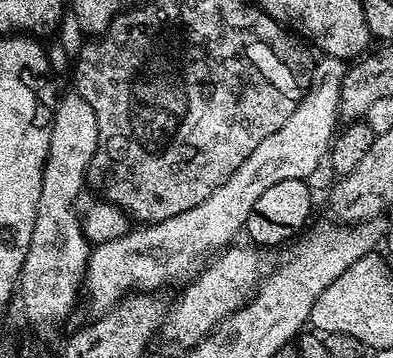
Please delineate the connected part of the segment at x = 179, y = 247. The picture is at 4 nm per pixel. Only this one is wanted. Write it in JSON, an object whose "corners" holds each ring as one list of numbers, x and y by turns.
{"corners":[[322,55,320,59,318,64,316,61,312,65,311,79,308,81,310,84,307,84,304,89,299,106,291,114,291,118,287,118,287,122,283,122,283,126,279,126,275,134,267,134,267,138,263,138,263,142,259,142,259,146,251,150,243,166,239,166,239,170,235,170,235,174,231,174,231,178,227,178,227,182,223,182,223,186,219,186,215,194,207,194,207,198,203,198,199,206,191,206,191,210,183,210,183,214,175,214,175,218,167,218,158,224,134,227,122,237,98,244,90,251,89,265,85,268,83,277,83,292,84,295,89,295,90,302,97,307,97,310,108,310,115,307,124,296,153,294,161,290,157,288,165,288,168,284,175,283,176,280,184,281,186,279,184,276,189,271,192,273,202,261,230,247,236,241,233,239,239,234,242,235,255,202,259,202,259,197,269,187,288,180,308,181,309,176,328,157,329,146,338,131,341,83,345,81,347,71,347,64,344,60,336,60,334,56,327,55]]}

